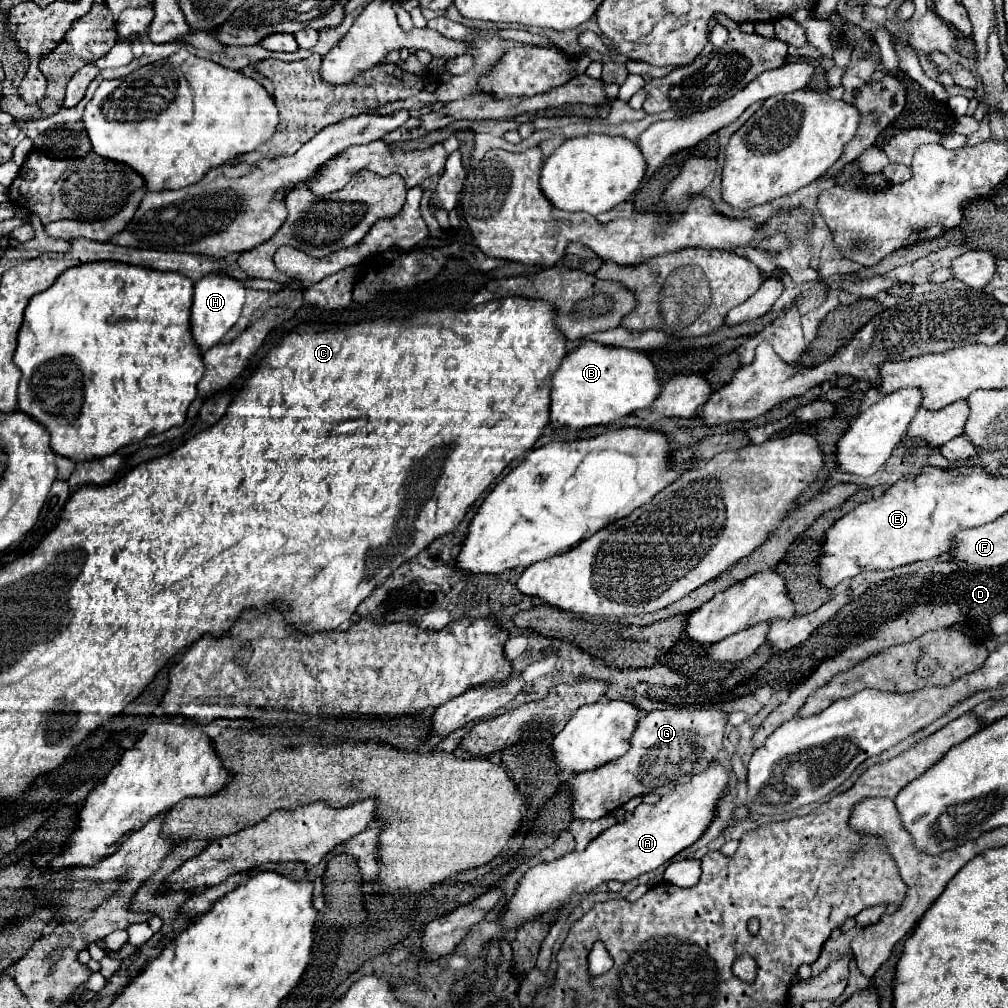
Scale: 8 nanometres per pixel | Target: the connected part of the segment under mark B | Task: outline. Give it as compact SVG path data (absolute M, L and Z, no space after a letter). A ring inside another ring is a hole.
M584 341L568 351L552 375L550 423L568 429L610 425L628 413L650 407L660 395L660 389L658 369L646 351L628 351L624 347L604 347L604 343Z

